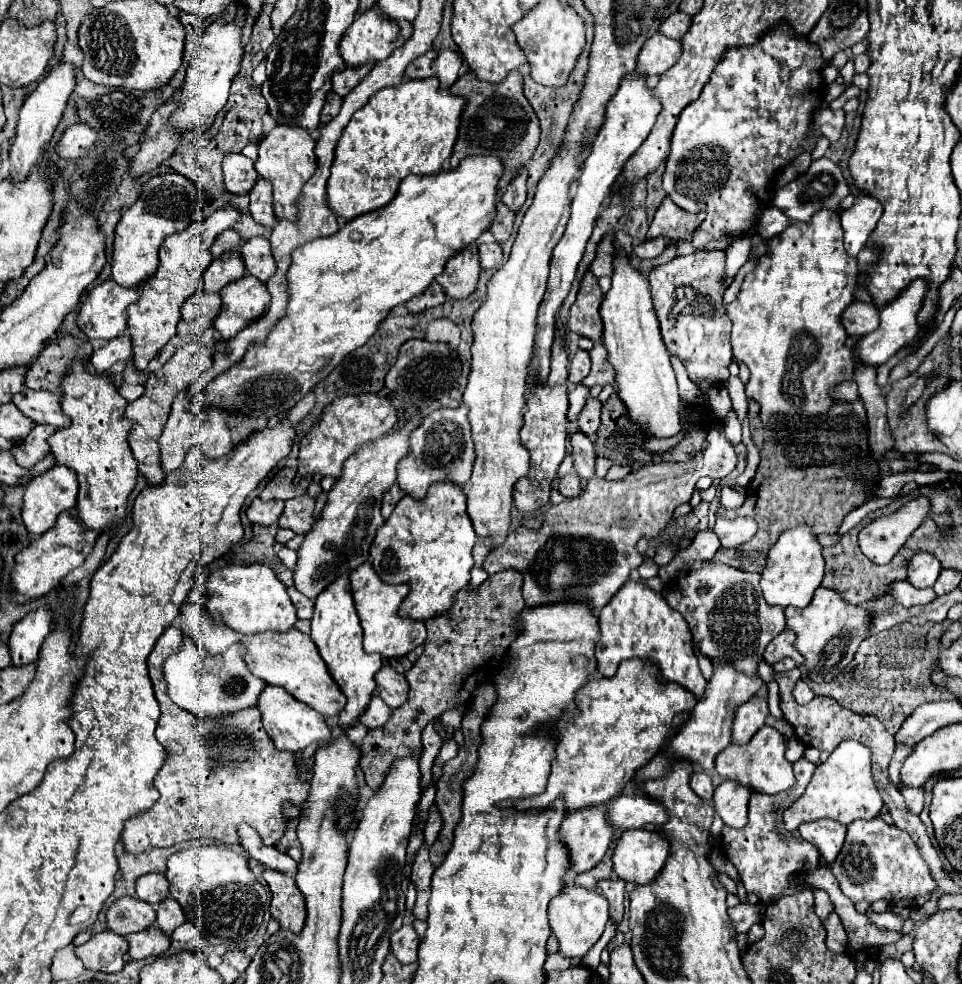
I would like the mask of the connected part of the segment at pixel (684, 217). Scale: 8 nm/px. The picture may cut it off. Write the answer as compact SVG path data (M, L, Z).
M664 198L650 224L648 238L662 236L666 240L686 240L690 234L694 234L696 228L698 228L696 214L688 214L682 208L678 208L670 198Z

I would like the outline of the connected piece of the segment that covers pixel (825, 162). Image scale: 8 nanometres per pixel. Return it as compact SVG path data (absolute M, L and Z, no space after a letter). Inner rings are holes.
M822 156L820 160L814 160L810 164L810 168L806 170L806 174L798 176L796 180L792 180L790 184L782 186L782 188L774 188L774 196L772 196L772 204L776 208L780 208L790 220L796 222L810 222L812 216L816 212L820 212L820 208L824 210L832 210L832 212L842 212L840 202L850 194L850 184L844 178L844 172L840 170L840 166L836 162L832 162L830 158Z

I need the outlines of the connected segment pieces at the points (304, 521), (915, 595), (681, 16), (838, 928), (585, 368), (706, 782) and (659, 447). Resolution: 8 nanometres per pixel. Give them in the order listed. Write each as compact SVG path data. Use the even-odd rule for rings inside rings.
M300 496L286 500L282 518L280 518L280 528L290 528L296 534L306 534L312 528L314 522L314 500L310 496Z
M908 580L890 584L890 592L886 592L884 596L894 596L894 602L902 604L904 608L910 608L910 606L916 606L916 604L928 604L928 602L932 602L936 598L932 588L918 590Z
M678 10L678 12L674 12L672 16L668 16L668 18L662 22L660 32L662 32L664 36L670 36L670 38L674 38L674 40L680 40L680 38L690 30L690 24L692 24L692 18Z
M832 912L823 924L827 932L827 947L835 954L844 953L847 949L848 937L838 914Z
M576 350L574 356L570 358L570 372L568 372L568 380L572 384L580 384L584 380L584 376L590 372L590 354L586 350Z
M702 770L692 772L692 776L690 776L690 786L692 786L692 790L694 790L700 798L704 798L704 800L710 800L710 798L712 798L714 786L712 786L712 782L710 782L710 778L708 778L706 772L702 772Z
M680 432L676 436L673 436L668 439L656 439L656 438L649 438L646 440L644 446L642 447L643 450L647 453L656 453L656 452L665 452L671 448L673 448L684 436L683 432Z

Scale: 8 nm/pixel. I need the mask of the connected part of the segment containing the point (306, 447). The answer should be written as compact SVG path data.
M362 394L362 396L342 396L336 398L322 414L320 422L300 440L300 454L298 454L298 476L306 474L320 474L338 478L342 474L344 462L358 452L358 446L386 436L392 432L398 422L398 412L390 400L380 398L376 394Z

